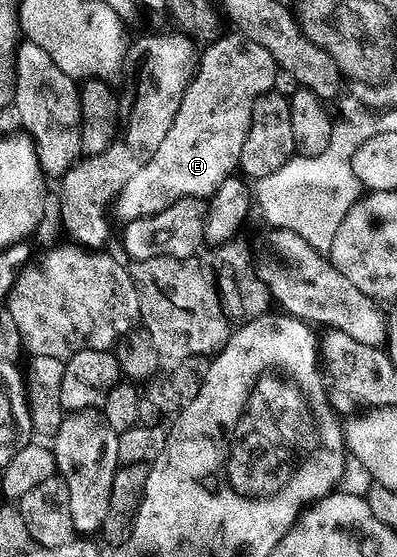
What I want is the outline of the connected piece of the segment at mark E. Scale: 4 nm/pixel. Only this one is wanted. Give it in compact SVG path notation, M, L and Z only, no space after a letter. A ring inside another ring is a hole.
M236 31L226 32L217 40L208 42L197 62L193 82L183 95L183 103L179 103L179 111L175 111L175 123L171 123L167 139L159 143L159 151L155 151L155 155L147 164L139 167L137 176L132 177L115 198L117 213L122 217L122 222L134 221L136 217L150 217L153 213L163 211L181 197L208 198L217 190L219 183L234 176L241 163L243 139L247 139L247 127L251 123L255 99L259 94L272 90L277 69L275 59L271 59L267 47L251 43L251 39L242 37Z

